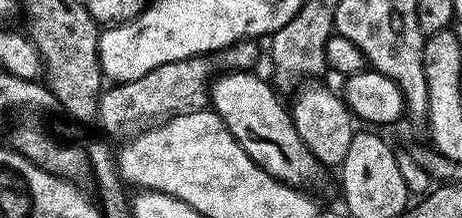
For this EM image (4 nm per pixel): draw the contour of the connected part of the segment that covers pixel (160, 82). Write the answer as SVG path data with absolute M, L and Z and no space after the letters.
M246 40L219 50L215 54L187 60L175 60L171 64L163 64L163 68L155 68L155 72L147 72L134 82L113 84L102 93L97 102L96 121L113 138L128 140L143 130L150 129L162 120L174 118L177 114L190 114L206 109L210 105L209 88L218 72L234 70L252 71L257 57L262 57L256 41Z

